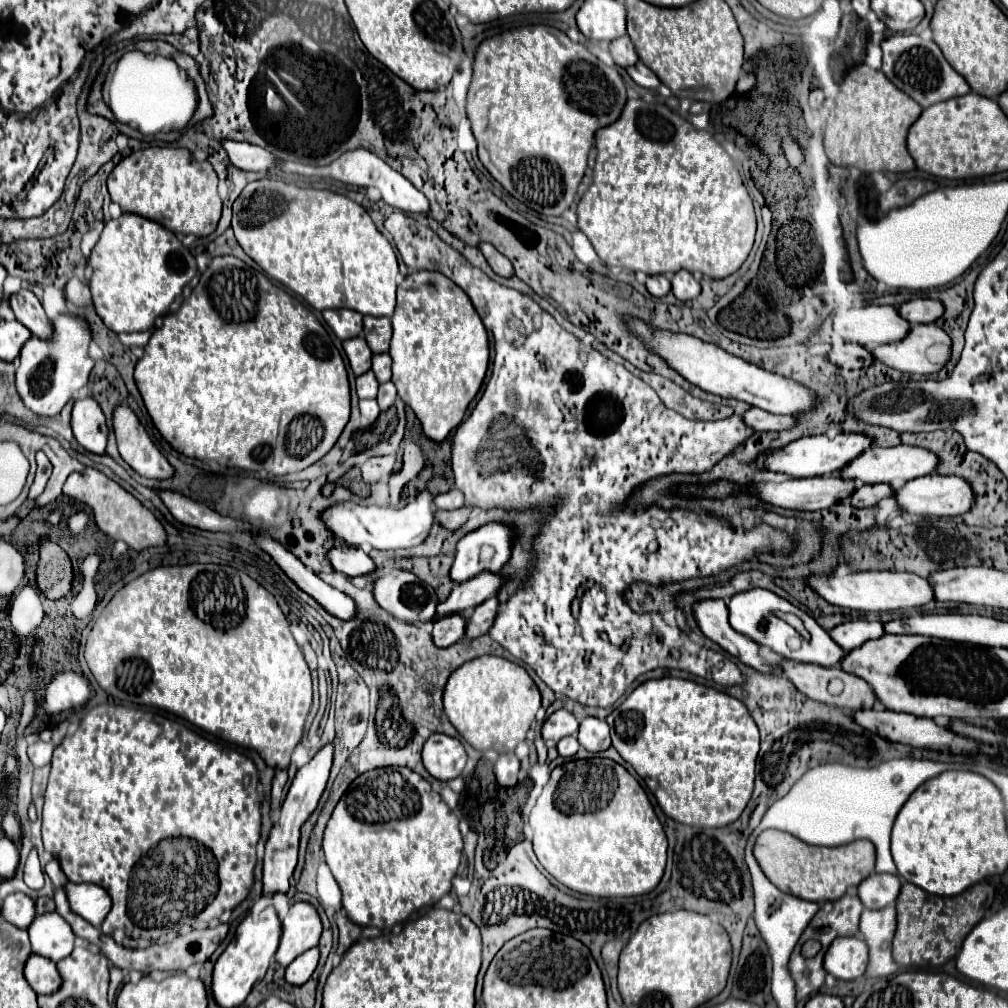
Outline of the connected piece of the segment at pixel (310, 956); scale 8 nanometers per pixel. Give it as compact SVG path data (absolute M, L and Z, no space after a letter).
M314 947L312 951L306 951L304 955L300 955L300 959L296 959L288 965L286 981L292 983L292 985L304 985L312 977L312 973L318 965L318 957L320 957L318 947Z

